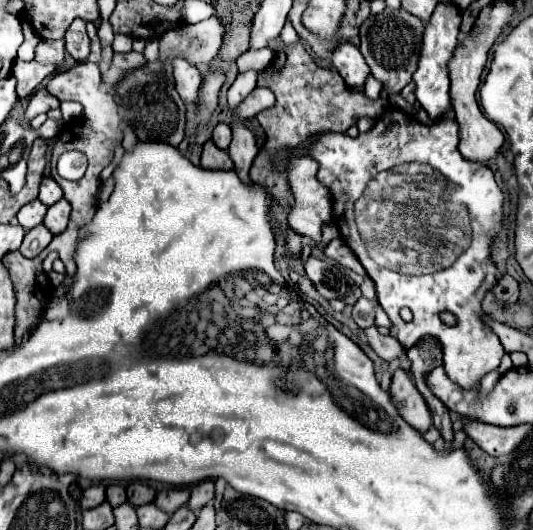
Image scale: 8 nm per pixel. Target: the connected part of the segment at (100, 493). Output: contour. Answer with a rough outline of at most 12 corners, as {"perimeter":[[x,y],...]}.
{"perimeter":[[91,486],[83,492],[81,508],[105,502],[105,488]]}

